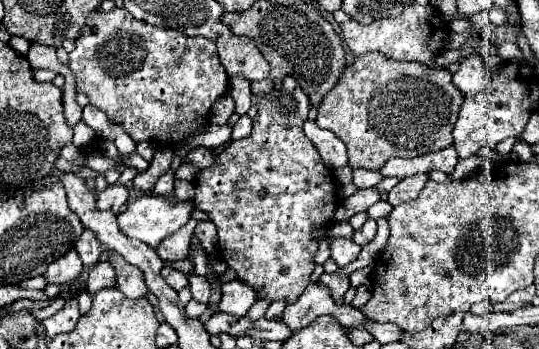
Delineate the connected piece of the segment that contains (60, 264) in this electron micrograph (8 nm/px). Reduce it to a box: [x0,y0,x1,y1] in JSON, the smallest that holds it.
[45,249,83,287]

